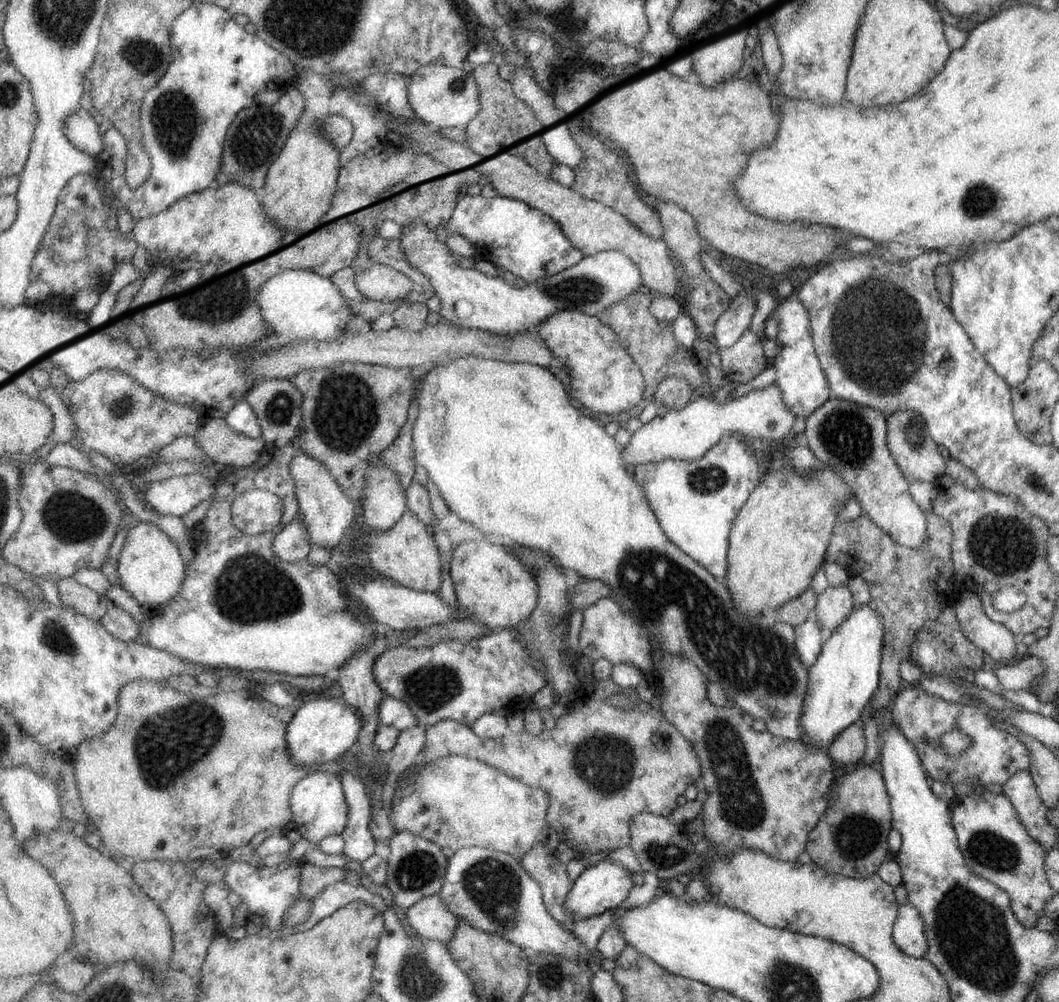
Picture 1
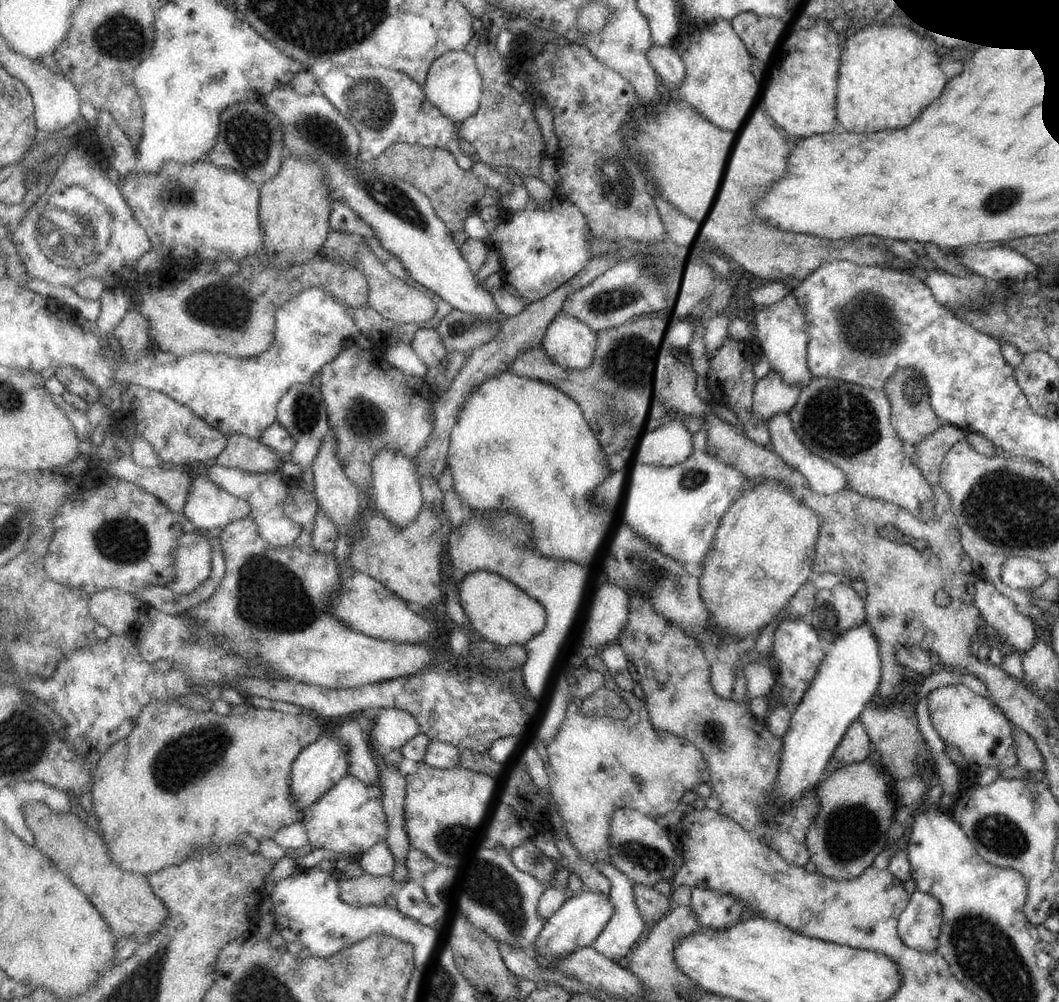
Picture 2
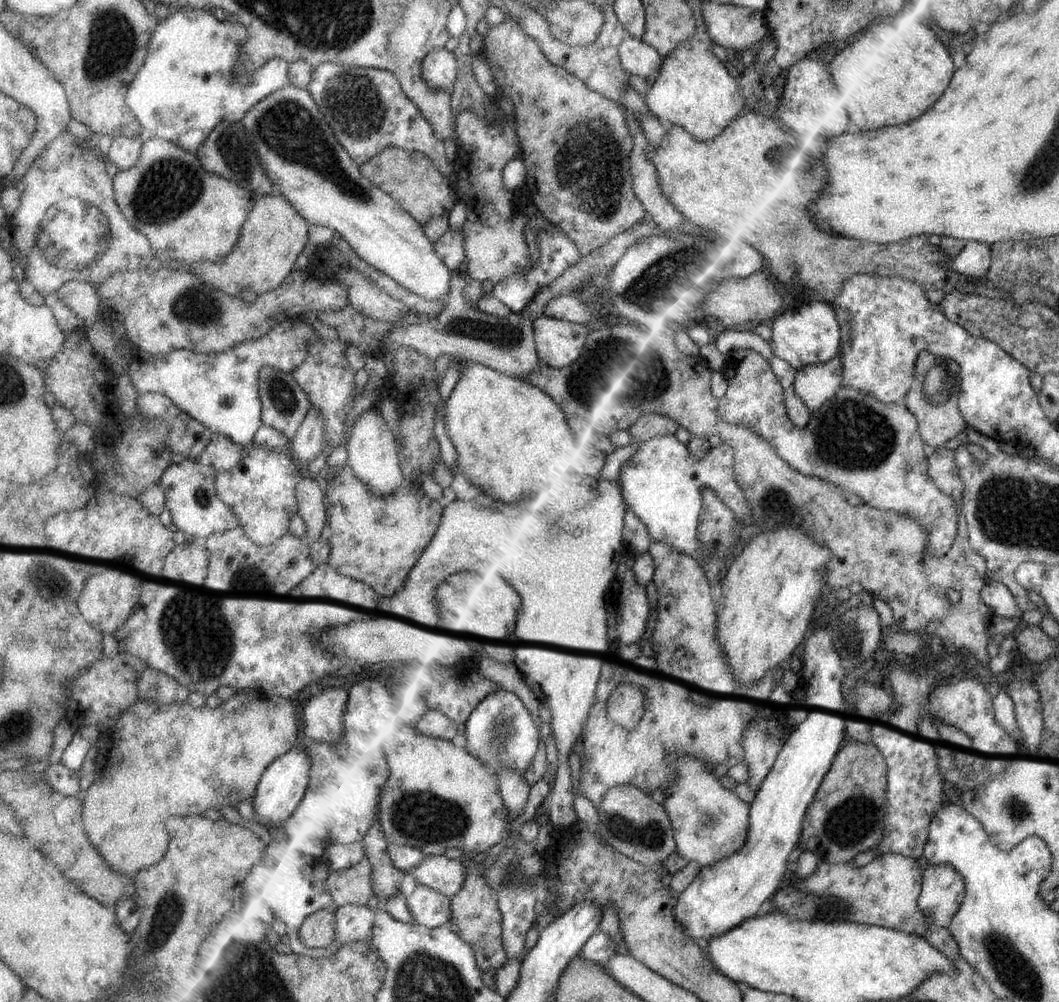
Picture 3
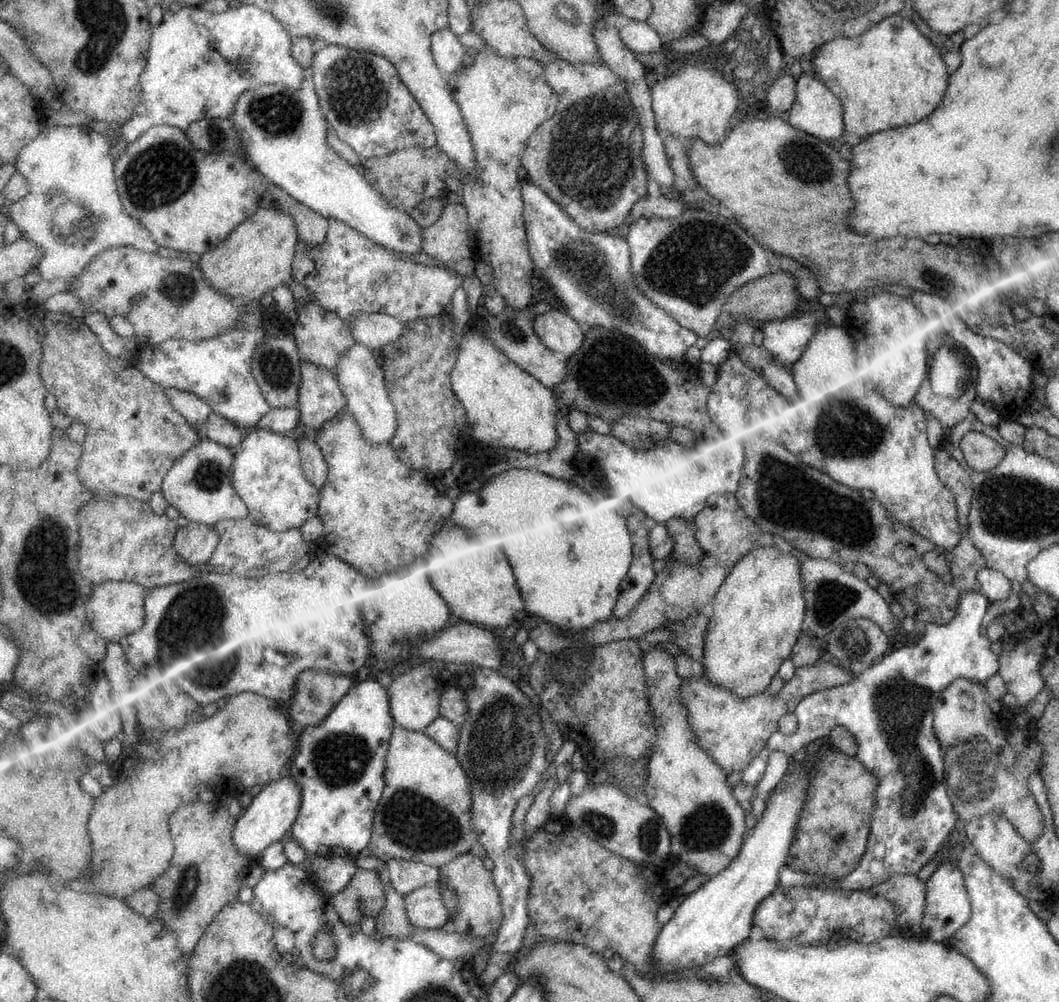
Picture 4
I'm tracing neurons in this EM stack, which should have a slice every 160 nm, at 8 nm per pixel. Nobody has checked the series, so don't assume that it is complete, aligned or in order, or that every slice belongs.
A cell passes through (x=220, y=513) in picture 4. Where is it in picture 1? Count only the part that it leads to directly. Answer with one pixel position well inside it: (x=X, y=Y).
(x=176, y=496)

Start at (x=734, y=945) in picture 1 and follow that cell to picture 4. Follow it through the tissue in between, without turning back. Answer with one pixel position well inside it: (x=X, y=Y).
(x=894, y=978)

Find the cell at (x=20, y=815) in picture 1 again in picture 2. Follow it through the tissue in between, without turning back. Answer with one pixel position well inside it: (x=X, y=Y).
(x=11, y=803)

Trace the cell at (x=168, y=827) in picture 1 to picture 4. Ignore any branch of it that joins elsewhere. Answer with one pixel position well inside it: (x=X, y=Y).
(x=251, y=740)

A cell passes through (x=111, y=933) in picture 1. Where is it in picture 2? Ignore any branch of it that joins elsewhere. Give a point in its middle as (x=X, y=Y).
(x=126, y=900)

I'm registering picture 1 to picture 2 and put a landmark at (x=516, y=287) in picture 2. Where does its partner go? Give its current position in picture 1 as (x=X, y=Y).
(x=502, y=267)

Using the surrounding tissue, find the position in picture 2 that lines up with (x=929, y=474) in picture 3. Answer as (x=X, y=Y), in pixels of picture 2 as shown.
(x=910, y=459)

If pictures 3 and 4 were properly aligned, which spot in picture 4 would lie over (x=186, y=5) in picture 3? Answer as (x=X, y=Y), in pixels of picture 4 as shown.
(x=185, y=0)

